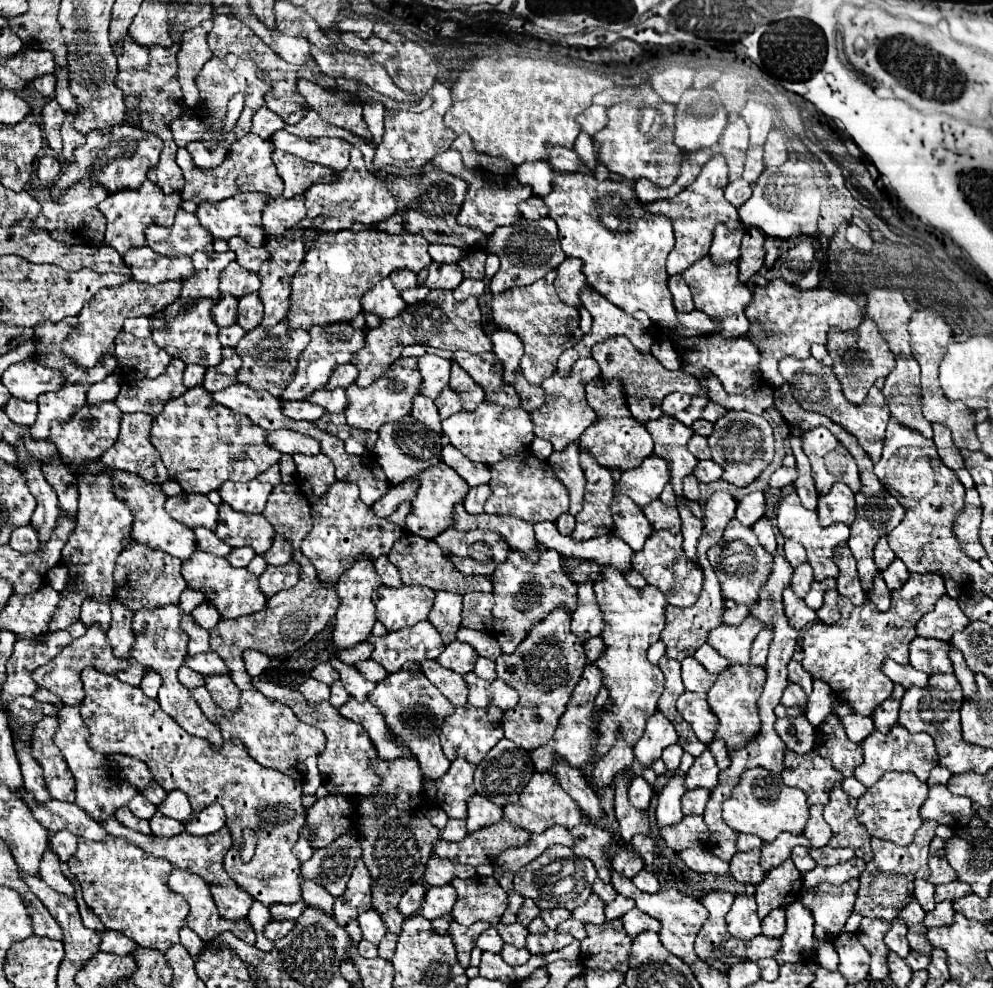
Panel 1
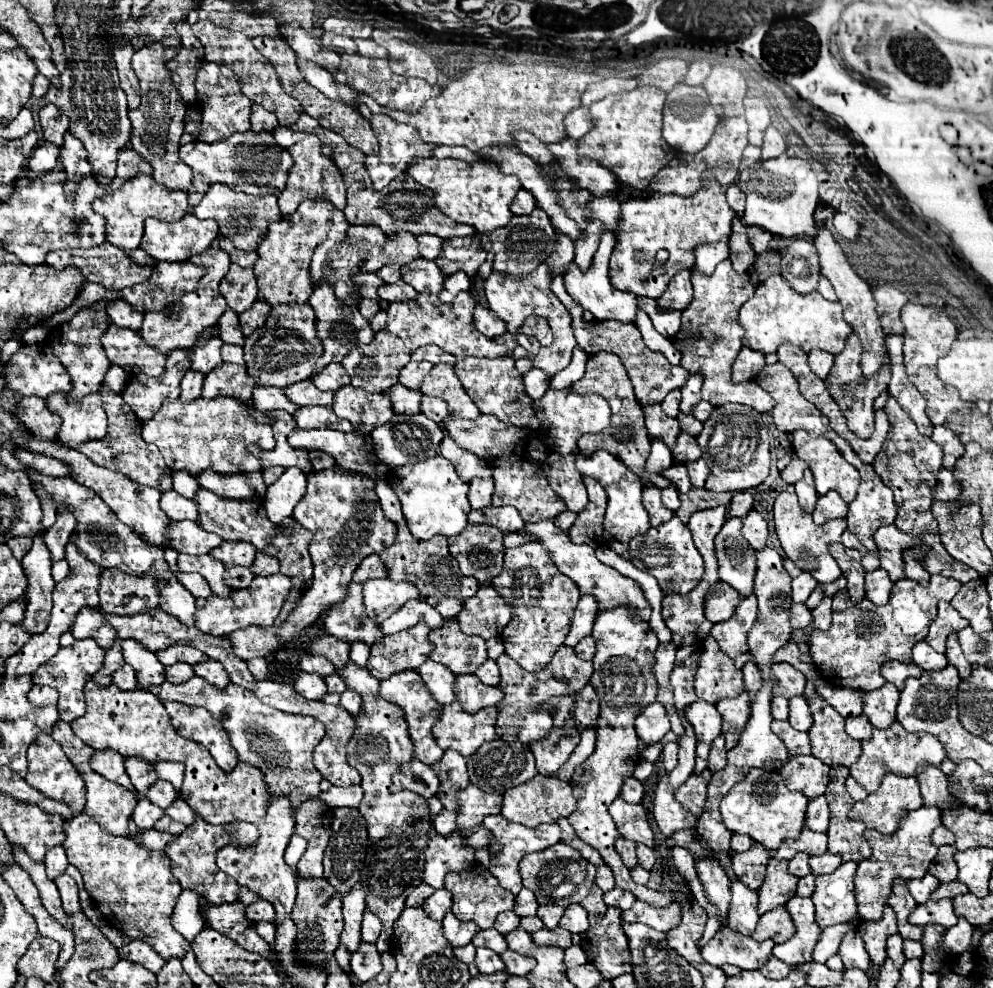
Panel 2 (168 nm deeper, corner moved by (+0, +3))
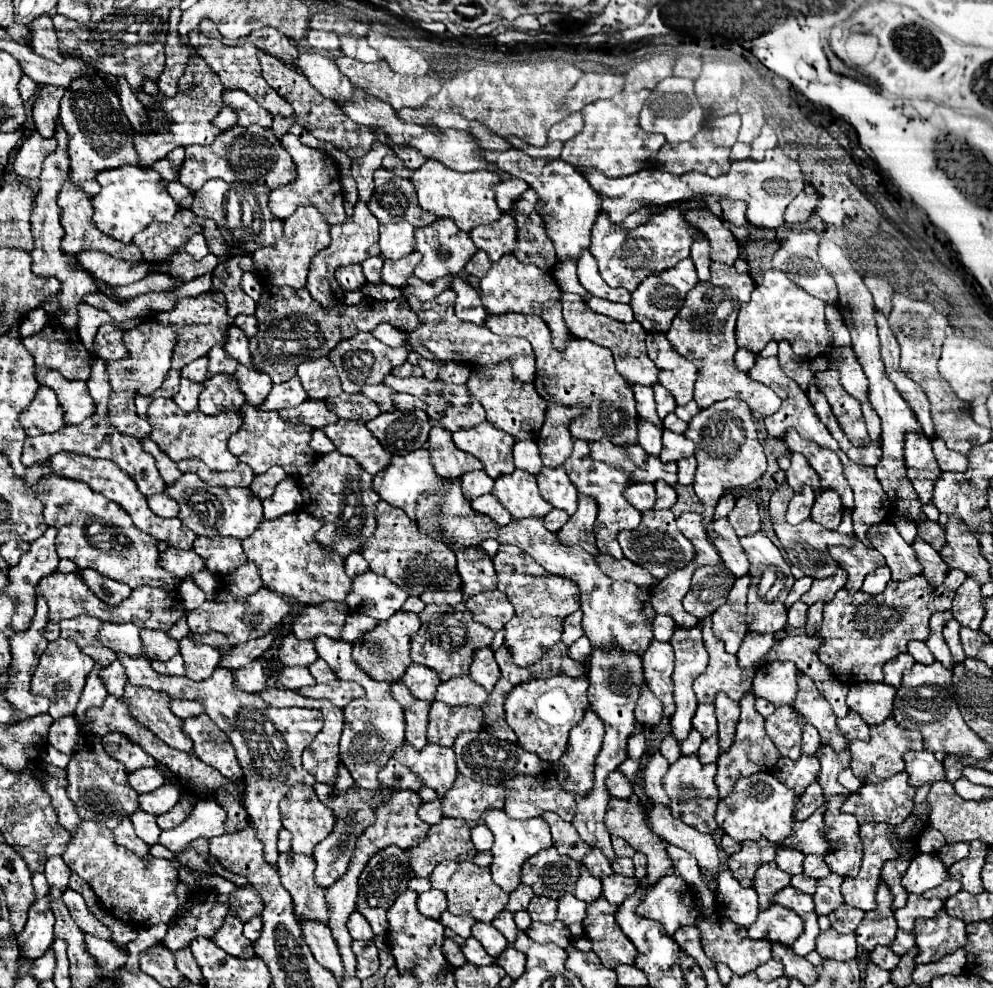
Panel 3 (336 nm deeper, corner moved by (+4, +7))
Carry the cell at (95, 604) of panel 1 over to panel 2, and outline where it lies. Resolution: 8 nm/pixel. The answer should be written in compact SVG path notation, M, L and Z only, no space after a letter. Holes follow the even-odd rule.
M81 608L81 612L75 616L75 622L71 626L71 634L77 640L93 638L103 650L109 650L117 640L115 628L109 626L105 616L95 608Z

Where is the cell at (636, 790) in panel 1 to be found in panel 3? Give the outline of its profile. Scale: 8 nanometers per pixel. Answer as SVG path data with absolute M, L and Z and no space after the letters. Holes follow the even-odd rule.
M615 770L615 772L611 772L609 776L607 776L607 790L609 790L609 794L611 796L615 796L615 798L629 798L631 794L633 794L633 786L631 786L631 782L619 772L619 770Z

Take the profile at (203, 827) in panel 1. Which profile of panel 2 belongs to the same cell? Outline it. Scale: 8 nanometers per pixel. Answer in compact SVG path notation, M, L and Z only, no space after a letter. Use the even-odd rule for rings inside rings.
M177 798L169 808L165 808L165 814L177 822L183 822L185 826L189 826L195 820L195 812L189 808L189 804L183 798Z

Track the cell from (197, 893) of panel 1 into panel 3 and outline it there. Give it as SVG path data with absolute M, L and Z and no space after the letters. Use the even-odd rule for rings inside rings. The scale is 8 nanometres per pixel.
M233 910L227 912L223 926L213 936L213 942L231 956L237 956L237 958L253 958L255 956L253 942L245 940L243 922L237 918L237 914Z

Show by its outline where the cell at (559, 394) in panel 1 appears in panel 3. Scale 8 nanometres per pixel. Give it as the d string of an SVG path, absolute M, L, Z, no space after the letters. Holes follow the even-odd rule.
M547 400L545 422L539 432L539 450L545 466L561 466L565 458L569 458L573 448L573 436L569 432L569 424L587 412L585 404L565 406Z

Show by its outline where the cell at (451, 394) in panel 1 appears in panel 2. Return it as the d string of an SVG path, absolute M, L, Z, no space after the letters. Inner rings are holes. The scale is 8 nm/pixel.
M421 396L421 412L439 424L447 418L449 410L447 404L443 404L443 400L437 400L433 396Z

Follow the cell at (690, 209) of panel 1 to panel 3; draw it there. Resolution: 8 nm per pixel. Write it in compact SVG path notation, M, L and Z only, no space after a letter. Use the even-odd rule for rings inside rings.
M691 202L669 204L663 210L651 214L645 224L641 224L633 230L627 230L621 224L611 222L609 216L605 216L605 212L601 212L593 226L593 238L591 238L593 240L591 254L595 256L595 260L599 264L601 278L613 288L621 286L621 288L633 292L637 288L637 284L641 284L641 280L645 280L645 276L671 268L679 260L689 258L689 248L691 248L695 236L699 234L699 230L695 226L691 226L685 218L689 204Z

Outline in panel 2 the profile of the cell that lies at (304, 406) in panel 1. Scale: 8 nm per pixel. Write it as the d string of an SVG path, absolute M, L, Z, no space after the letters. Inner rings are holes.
M255 386L255 390L253 390L253 406L257 410L261 410L261 412L287 410L289 414L293 414L297 410L297 406L287 400L283 390L275 388L275 386Z

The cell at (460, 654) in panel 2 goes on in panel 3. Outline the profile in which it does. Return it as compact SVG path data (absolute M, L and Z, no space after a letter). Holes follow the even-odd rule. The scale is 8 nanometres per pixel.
M429 604L425 606L425 610L419 614L421 618L421 628L419 632L411 638L411 656L415 664L423 664L429 666L433 670L437 670L441 680L449 680L453 676L461 676L469 672L471 666L471 656L475 650L485 648L491 644L495 632L489 630L483 624L477 624L469 610L465 608L465 604L457 604L457 606L437 606L437 604Z

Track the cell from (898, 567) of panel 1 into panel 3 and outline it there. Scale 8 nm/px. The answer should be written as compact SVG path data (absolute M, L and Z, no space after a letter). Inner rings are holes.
M919 536L915 538L913 542L913 548L915 548L915 554L923 566L923 576L927 578L927 582L931 586L939 586L943 580L945 580L945 574L949 572L947 564L941 560L941 556L927 544L923 542Z

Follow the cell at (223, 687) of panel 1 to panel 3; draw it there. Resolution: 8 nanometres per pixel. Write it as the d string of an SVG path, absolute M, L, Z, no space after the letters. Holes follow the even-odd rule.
M183 638L179 642L179 646L181 646L181 656L185 660L185 670L187 670L189 678L205 680L213 674L215 668L219 668L221 654L215 648L193 642L189 638Z

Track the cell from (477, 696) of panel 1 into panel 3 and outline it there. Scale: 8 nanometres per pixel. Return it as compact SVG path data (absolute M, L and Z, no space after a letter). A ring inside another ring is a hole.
M467 674L443 682L435 694L439 702L445 702L449 706L481 706L485 704L487 696L489 694L485 692L485 688L473 682Z

